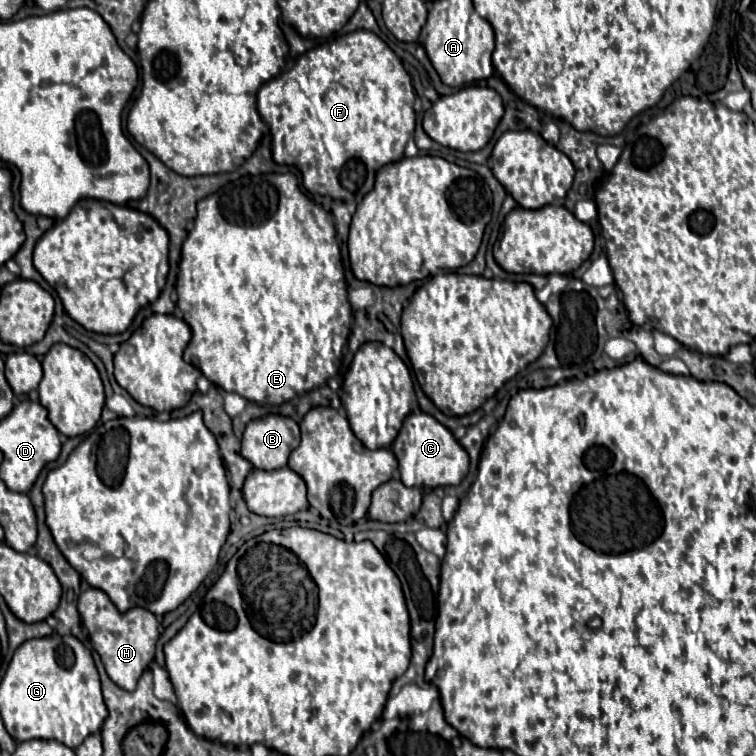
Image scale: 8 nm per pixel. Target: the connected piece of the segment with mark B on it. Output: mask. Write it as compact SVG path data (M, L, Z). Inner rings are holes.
M265 416L247 424L241 440L241 456L259 470L285 468L299 440L299 426L293 418Z

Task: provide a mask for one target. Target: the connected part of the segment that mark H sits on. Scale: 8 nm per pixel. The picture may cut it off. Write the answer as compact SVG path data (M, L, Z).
M89 588L79 596L77 602L83 626L89 632L91 644L97 650L97 654L101 656L101 662L105 664L105 670L109 674L109 678L125 688L125 690L135 690L139 676L145 672L145 668L149 666L149 662L155 656L155 644L159 638L159 622L155 620L155 616L145 610L145 608L131 608L129 612L121 614L115 604L109 600L109 596L103 590L97 588Z

